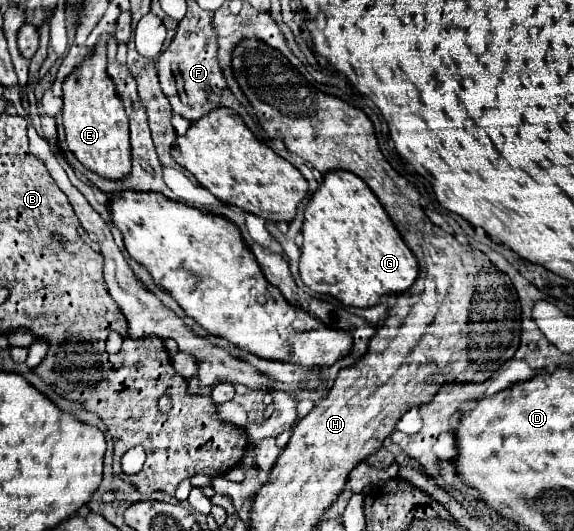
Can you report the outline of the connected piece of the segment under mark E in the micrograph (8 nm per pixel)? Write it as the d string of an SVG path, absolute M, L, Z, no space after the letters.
M101 35L99 43L93 49L93 55L83 61L79 69L75 69L67 81L63 83L63 129L67 137L67 147L69 151L77 157L81 165L85 165L89 171L97 173L99 177L105 177L109 181L121 181L131 173L131 143L129 143L129 119L125 115L123 103L119 97L115 97L115 85L111 77L105 71L105 53L107 53L107 37L111 35Z

